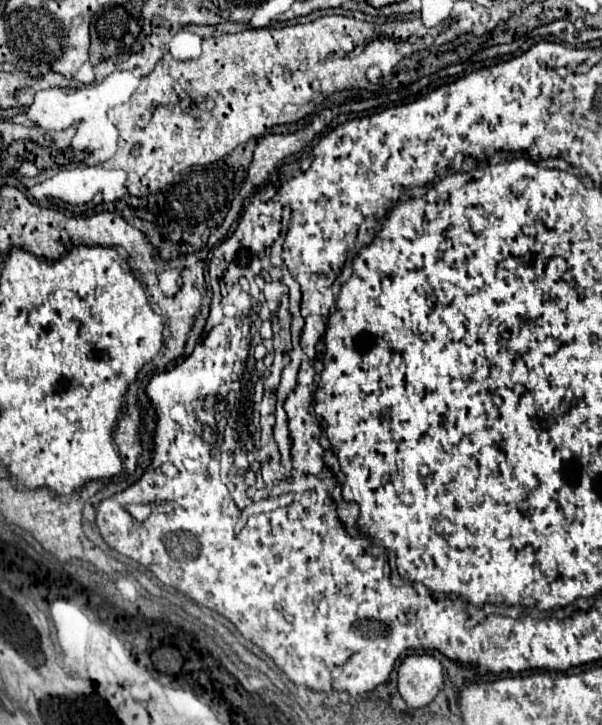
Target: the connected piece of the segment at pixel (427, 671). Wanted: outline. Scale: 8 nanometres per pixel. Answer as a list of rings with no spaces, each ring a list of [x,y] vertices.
[[[408,656],[398,668],[398,692],[410,708],[428,706],[442,684],[442,666],[434,656]]]

